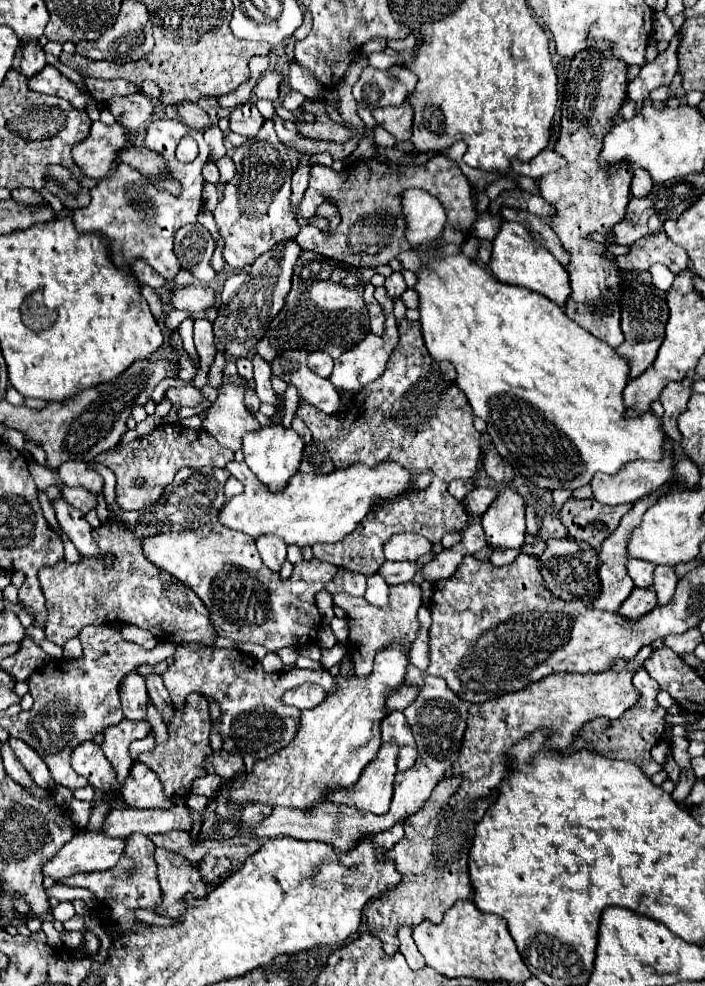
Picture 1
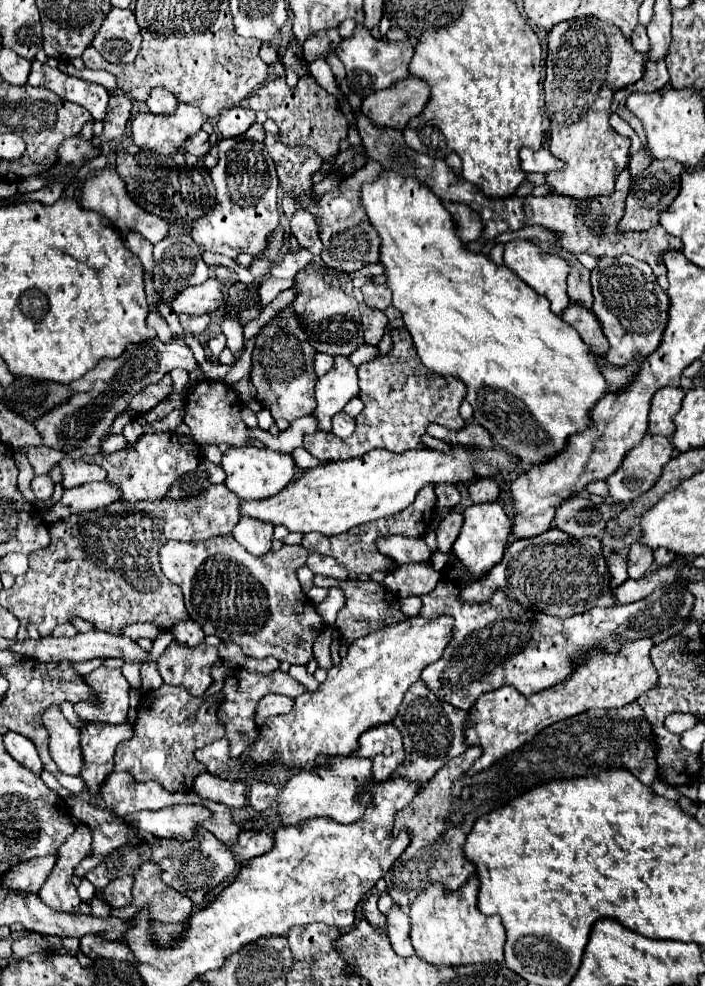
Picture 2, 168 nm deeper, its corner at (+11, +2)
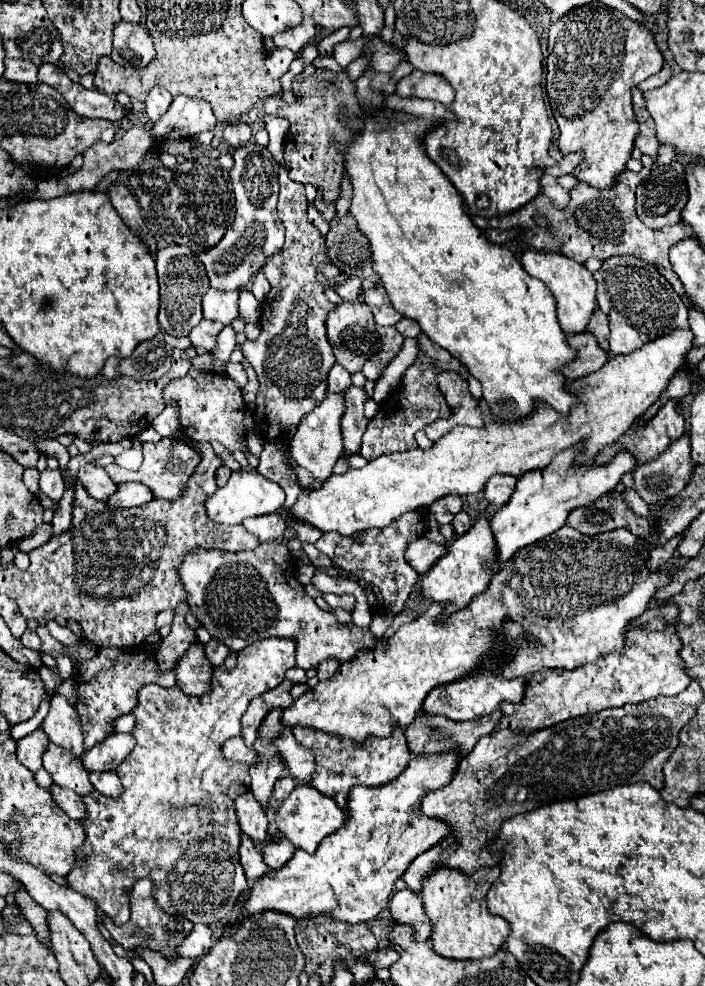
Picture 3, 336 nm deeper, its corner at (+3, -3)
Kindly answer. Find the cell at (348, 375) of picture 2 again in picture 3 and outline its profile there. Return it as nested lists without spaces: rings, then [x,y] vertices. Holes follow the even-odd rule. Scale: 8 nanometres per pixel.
[[[328,392],[326,400],[320,406],[316,406],[306,418],[302,418],[302,424],[298,424],[298,430],[290,442],[290,454],[296,460],[296,464],[308,470],[320,484],[332,476],[332,466],[342,454],[342,432],[340,432],[342,412],[344,412],[344,394]]]

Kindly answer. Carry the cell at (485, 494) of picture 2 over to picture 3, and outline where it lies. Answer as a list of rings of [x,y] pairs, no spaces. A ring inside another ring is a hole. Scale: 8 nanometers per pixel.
[[[492,476],[484,488],[484,498],[494,506],[504,506],[516,488],[516,476]]]

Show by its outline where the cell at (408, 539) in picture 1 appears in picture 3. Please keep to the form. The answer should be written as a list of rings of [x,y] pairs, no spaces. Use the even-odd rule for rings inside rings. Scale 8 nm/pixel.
[[[418,538],[418,540],[414,540],[414,542],[408,544],[408,548],[406,548],[406,562],[418,574],[426,574],[430,570],[430,564],[434,564],[446,552],[448,552],[446,546],[434,544],[428,538]]]

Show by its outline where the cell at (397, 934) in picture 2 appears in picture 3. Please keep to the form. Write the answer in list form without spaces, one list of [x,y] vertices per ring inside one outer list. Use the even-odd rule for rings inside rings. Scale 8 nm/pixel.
[[[408,888],[396,892],[392,902],[390,902],[390,912],[392,912],[392,918],[396,922],[414,926],[416,940],[430,938],[430,918],[426,916],[420,894],[416,894]]]

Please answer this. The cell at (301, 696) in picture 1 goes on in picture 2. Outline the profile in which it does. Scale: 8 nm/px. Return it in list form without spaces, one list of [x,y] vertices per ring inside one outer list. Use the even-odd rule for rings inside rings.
[[[278,693],[264,695],[264,699],[258,703],[258,709],[256,709],[256,723],[262,725],[268,717],[288,713],[290,705],[294,705],[294,699],[288,695],[278,695]]]

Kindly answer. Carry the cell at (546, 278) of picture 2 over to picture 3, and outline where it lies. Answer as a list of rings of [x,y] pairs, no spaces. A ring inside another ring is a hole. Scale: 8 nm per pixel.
[[[526,250],[522,254],[522,266],[530,276],[542,280],[546,284],[546,288],[552,292],[552,296],[556,300],[556,316],[562,326],[562,332],[564,334],[586,332],[588,322],[598,308],[596,280],[586,270],[586,266],[582,266],[562,254],[552,254],[552,252],[542,252],[542,250]]]

